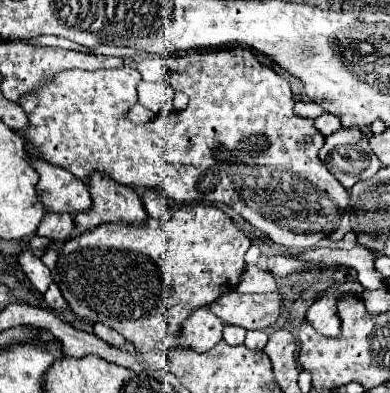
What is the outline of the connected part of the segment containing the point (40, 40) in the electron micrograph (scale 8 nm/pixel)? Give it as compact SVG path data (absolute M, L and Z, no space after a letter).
M38 36L38 38L32 38L32 40L24 40L24 42L32 42L32 44L40 44L40 46L60 46L60 48L66 48L66 50L76 50L76 52L90 54L90 48L74 44L74 42L64 40L64 38L54 38L54 36Z

